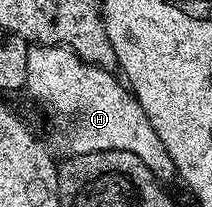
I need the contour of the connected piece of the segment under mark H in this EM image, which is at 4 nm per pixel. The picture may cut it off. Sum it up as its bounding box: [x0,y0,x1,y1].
[24,45,176,181]

